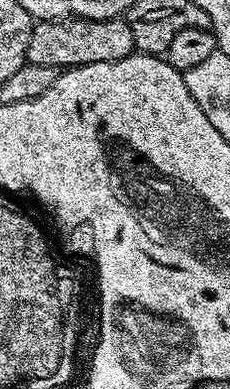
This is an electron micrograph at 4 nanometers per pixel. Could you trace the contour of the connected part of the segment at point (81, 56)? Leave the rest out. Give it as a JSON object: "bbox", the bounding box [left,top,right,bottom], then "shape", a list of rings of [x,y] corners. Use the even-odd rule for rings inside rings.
{"bbox":[27,16,135,70],"shape":[[[72,16],[61,20],[41,20],[32,27],[27,63],[66,70],[93,62],[113,62],[135,51],[133,30],[129,30],[126,19],[90,20]]]}

